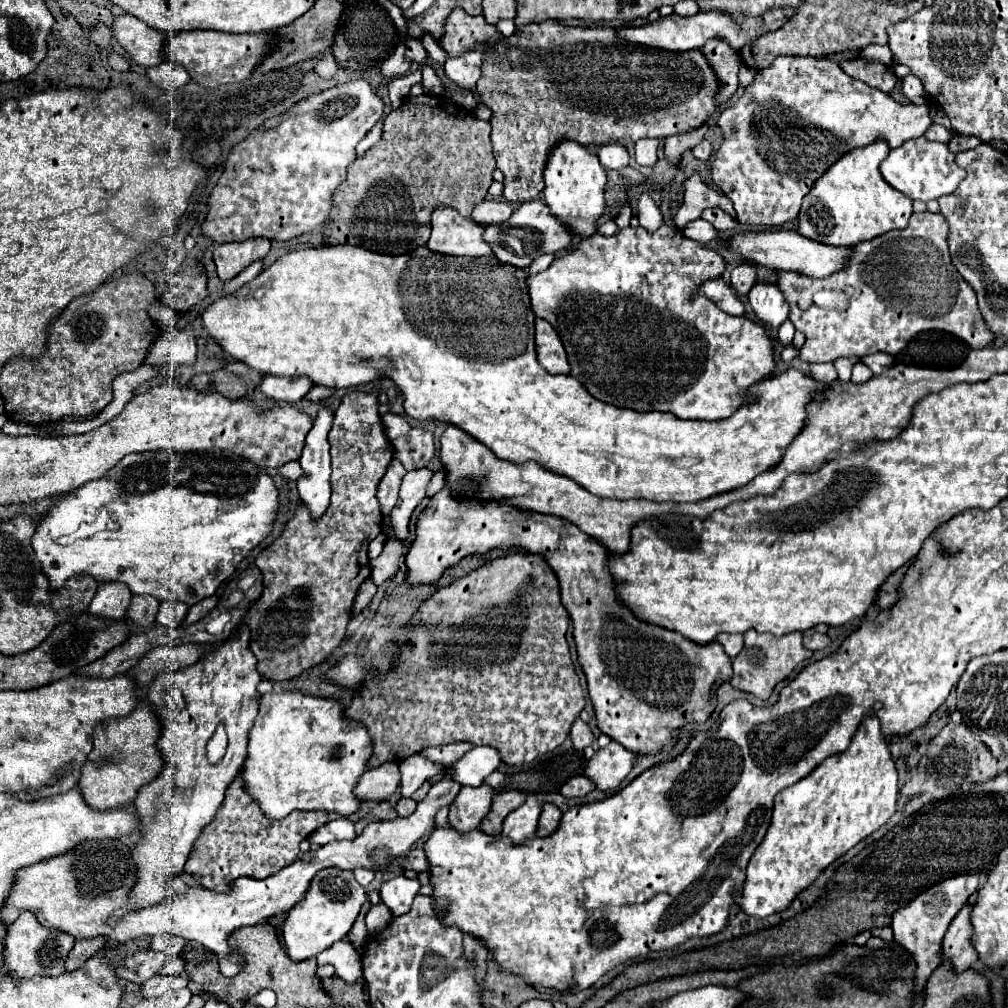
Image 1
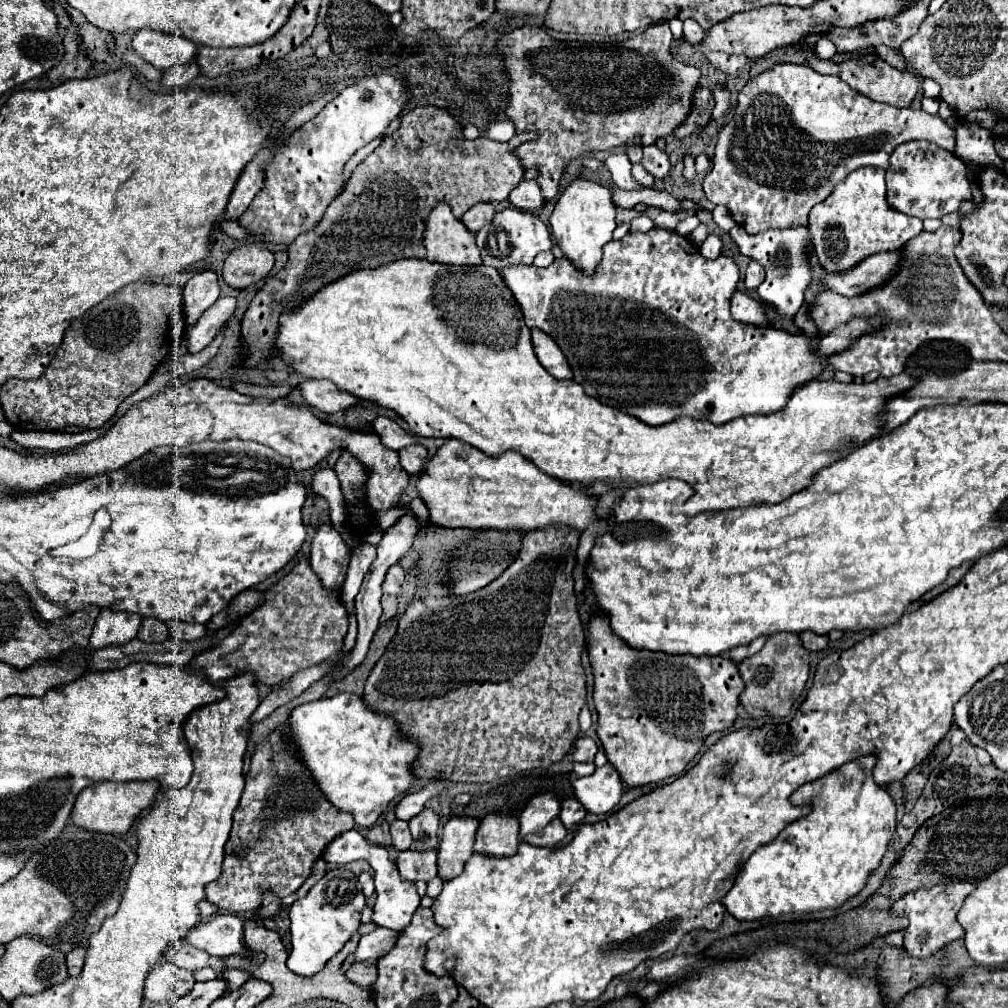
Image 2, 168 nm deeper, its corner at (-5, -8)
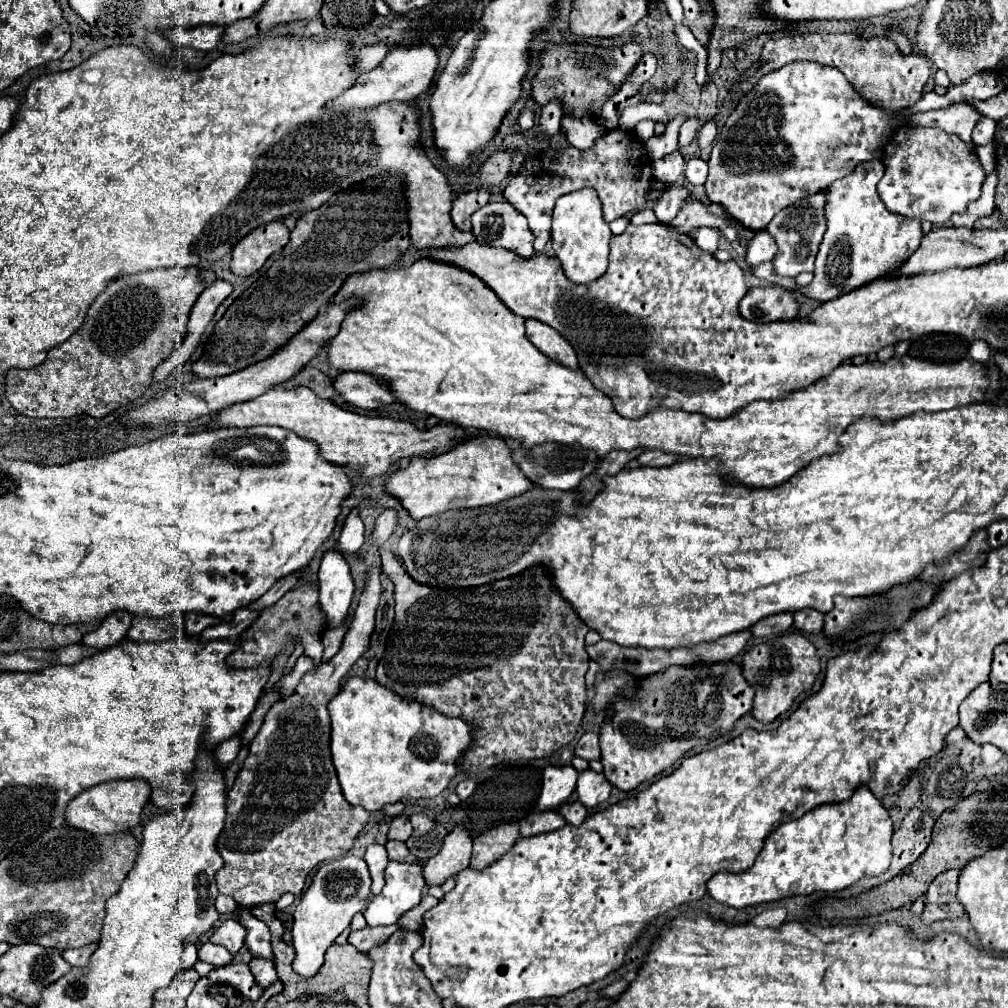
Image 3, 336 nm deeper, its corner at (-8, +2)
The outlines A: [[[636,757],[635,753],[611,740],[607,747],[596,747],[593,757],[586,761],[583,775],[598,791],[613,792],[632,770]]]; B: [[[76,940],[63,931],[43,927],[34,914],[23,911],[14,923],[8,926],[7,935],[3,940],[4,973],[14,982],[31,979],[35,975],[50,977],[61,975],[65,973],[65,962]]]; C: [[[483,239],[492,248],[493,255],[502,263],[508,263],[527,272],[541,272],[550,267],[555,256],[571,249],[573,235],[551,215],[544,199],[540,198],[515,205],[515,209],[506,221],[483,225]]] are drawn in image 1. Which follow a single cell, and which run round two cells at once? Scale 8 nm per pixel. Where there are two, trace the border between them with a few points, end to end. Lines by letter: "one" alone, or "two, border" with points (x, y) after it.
A: one
B: one
C: two, border (555, 255), (550, 253), (540, 254), (531, 261), (527, 269)

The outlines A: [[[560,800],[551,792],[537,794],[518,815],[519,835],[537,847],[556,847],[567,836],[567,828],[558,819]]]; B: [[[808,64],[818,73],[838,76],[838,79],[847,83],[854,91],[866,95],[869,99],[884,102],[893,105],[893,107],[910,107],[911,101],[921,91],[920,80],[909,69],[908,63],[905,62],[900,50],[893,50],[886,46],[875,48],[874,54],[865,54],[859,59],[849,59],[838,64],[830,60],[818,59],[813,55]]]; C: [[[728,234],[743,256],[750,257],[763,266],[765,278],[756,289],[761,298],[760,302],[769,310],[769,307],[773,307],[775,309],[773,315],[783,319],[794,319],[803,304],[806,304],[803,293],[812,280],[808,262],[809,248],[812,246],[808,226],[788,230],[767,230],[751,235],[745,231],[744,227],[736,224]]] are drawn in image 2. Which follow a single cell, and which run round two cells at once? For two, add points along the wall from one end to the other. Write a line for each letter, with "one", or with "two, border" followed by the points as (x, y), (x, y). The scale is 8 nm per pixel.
A: two, border (557, 818), (553, 818), (536, 833), (528, 834), (523, 839)
B: two, border (875, 53), (896, 68), (901, 70), (908, 69)
C: one

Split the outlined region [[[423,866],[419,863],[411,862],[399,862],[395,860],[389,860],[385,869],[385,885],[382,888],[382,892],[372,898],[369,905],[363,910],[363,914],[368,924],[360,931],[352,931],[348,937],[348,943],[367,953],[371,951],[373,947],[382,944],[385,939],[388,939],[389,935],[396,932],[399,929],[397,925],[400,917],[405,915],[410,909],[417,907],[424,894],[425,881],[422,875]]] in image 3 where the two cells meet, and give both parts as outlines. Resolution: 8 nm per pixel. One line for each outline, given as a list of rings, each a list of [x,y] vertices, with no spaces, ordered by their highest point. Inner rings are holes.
[[[389,860],[382,892],[363,910],[368,927],[397,924],[402,915],[418,906],[425,892],[422,869],[419,863]]]
[[[397,924],[374,928],[366,926],[360,931],[352,931],[348,937],[348,943],[359,949],[359,951],[368,954],[373,947],[382,944],[385,939],[388,939],[389,935],[392,935],[398,929]]]

